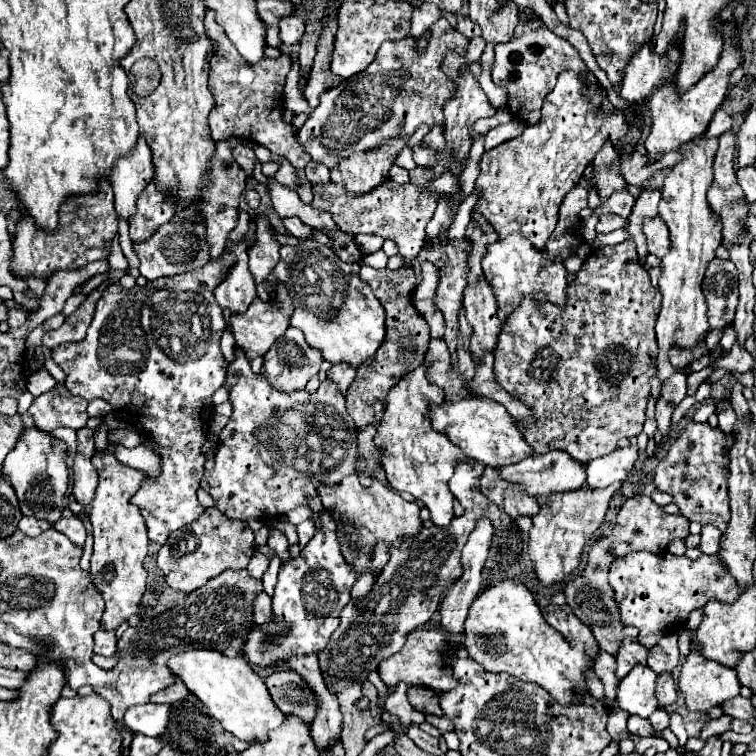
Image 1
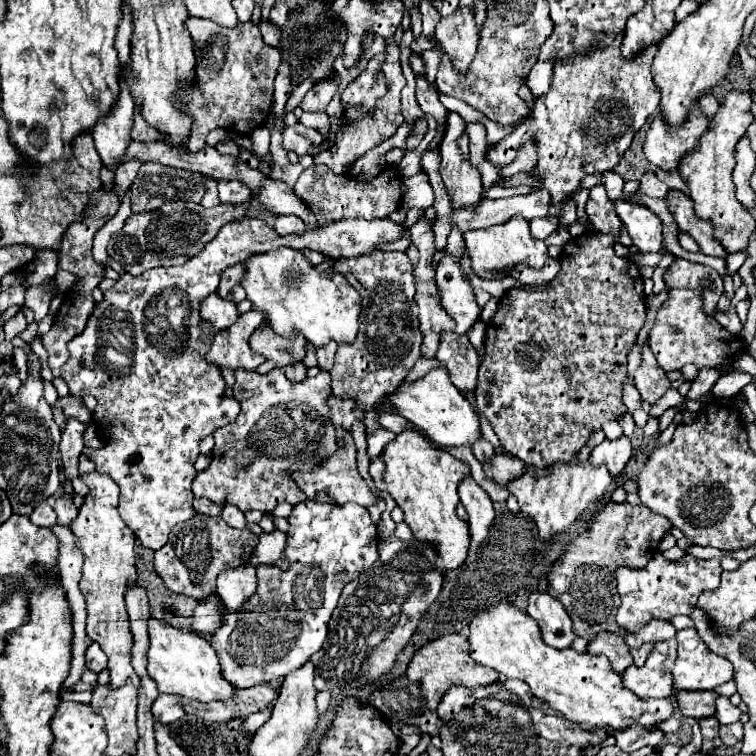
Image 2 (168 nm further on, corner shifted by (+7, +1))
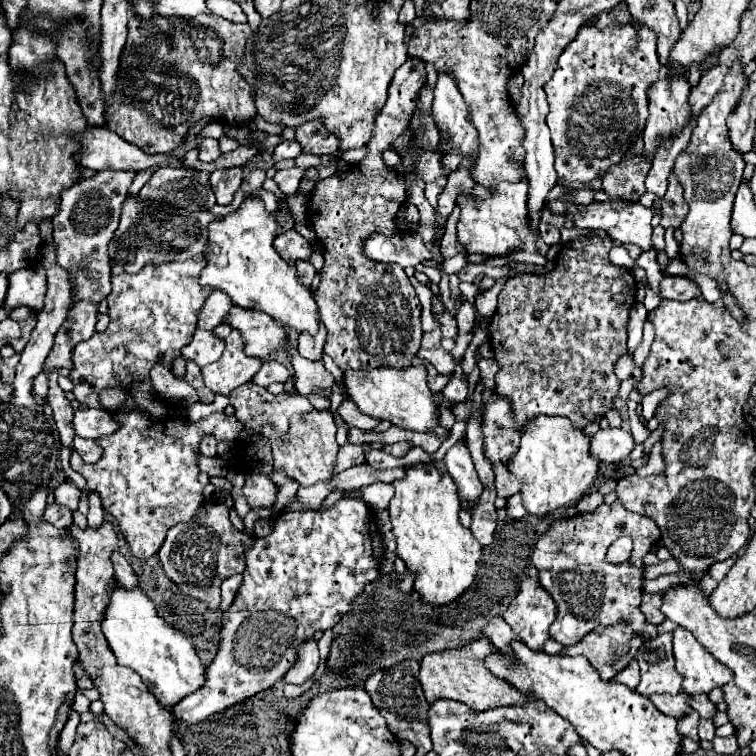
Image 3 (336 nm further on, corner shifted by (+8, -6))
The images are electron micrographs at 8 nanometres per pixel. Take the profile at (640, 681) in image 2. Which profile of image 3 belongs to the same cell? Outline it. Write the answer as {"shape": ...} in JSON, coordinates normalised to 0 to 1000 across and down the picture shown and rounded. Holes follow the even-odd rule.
{"shape":[[[873,839],[860,849],[852,849],[844,860],[844,878],[849,899],[841,915],[849,921],[862,918],[897,918],[902,897],[892,886],[889,839]]]}

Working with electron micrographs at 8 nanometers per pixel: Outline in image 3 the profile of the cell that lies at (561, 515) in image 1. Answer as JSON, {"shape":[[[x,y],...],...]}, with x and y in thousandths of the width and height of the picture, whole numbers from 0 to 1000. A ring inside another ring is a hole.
{"shape":[[[712,550],[704,556],[672,619],[690,635],[688,656],[696,677],[714,688],[741,672],[759,669],[780,646],[791,643],[794,632],[794,611],[780,603],[780,577],[762,569],[754,556],[743,550]]]}

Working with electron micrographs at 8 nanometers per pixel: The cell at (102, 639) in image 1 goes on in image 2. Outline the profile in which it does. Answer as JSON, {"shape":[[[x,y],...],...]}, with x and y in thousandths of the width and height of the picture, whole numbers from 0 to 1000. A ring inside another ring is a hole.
{"shape":[[[120,851],[120,853],[115,856],[115,861],[112,861],[112,880],[115,880],[115,885],[120,885],[120,888],[126,888],[126,890],[134,890],[134,888],[142,882],[142,869],[139,869],[139,864],[131,858],[131,853]]]}

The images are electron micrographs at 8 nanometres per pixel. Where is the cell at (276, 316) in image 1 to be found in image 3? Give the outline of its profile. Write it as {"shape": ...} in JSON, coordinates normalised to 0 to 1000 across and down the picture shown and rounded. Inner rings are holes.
{"shape":[[[304,439],[299,447],[299,463],[294,474],[283,481],[267,487],[270,508],[288,521],[304,521],[310,513],[333,503],[333,497],[344,489],[347,476],[323,468],[323,450],[317,439]]]}

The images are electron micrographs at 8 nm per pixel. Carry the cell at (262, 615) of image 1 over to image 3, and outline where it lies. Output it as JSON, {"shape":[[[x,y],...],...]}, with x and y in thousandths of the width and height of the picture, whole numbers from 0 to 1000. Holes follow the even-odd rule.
{"shape":[[[320,759],[304,762],[294,770],[294,799],[291,799],[294,810],[299,810],[299,804],[304,804],[304,799],[310,796],[310,788],[315,786],[317,775],[320,775]]]}

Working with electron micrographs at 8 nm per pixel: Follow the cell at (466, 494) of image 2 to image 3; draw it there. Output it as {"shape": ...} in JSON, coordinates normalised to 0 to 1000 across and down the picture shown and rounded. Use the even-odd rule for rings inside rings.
{"shape":[[[603,585],[593,595],[587,614],[606,643],[606,656],[608,656],[611,672],[616,677],[624,677],[627,667],[632,667],[632,656],[638,653],[638,638],[632,635],[632,627],[627,622],[619,593],[611,585]]]}

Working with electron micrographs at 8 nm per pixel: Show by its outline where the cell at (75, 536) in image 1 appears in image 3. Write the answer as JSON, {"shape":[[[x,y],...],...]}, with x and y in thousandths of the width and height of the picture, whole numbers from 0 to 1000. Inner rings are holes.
{"shape":[[[85,638],[85,640],[74,643],[74,648],[71,648],[74,667],[87,669],[87,672],[93,672],[93,675],[101,675],[101,672],[103,672],[106,653],[108,653],[108,651],[106,651],[98,640],[93,640],[93,638]]]}

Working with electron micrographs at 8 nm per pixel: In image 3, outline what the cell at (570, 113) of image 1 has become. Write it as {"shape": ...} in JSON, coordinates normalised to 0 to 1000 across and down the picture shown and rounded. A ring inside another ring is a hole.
{"shape":[[[828,32],[823,37],[783,37],[772,34],[765,48],[743,66],[730,103],[722,108],[720,119],[725,124],[728,151],[722,153],[725,169],[730,175],[730,190],[735,198],[735,228],[738,235],[776,246],[796,228],[820,217],[828,198],[844,185],[854,169],[854,122],[860,111],[873,103],[873,79],[868,69],[868,45],[849,32]]]}

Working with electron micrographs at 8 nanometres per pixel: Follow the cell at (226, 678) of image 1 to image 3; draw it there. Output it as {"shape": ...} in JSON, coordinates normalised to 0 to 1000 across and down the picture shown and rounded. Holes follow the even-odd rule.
{"shape":[[[153,778],[135,820],[135,836],[156,873],[156,878],[180,886],[206,926],[225,937],[243,921],[265,913],[272,905],[272,884],[265,876],[259,857],[235,833],[222,828],[204,804],[204,796],[193,791],[185,778],[161,780]]]}

